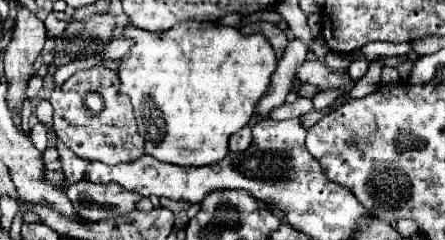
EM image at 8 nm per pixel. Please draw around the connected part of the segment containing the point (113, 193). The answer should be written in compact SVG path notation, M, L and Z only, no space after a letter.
M88 180L68 186L66 196L74 204L74 210L92 222L104 220L108 216L128 214L140 200L138 194L126 192L118 184L92 184Z

